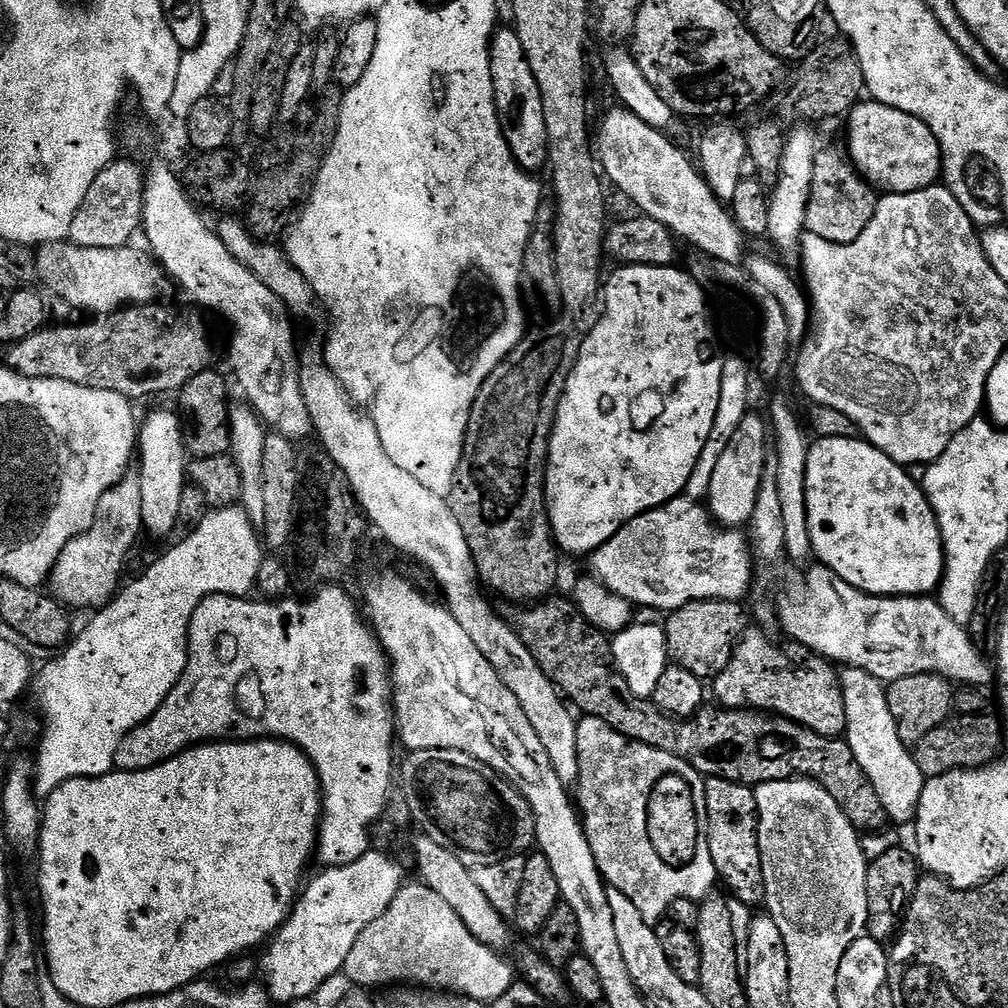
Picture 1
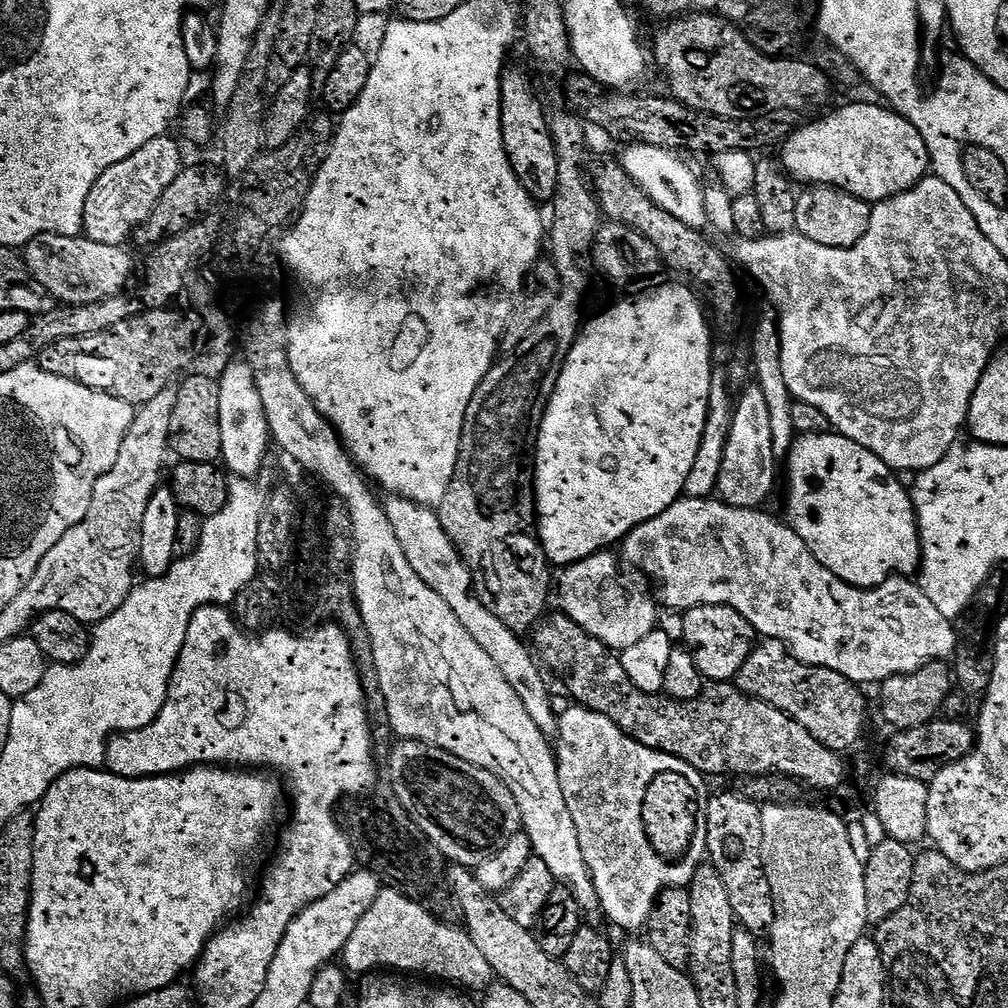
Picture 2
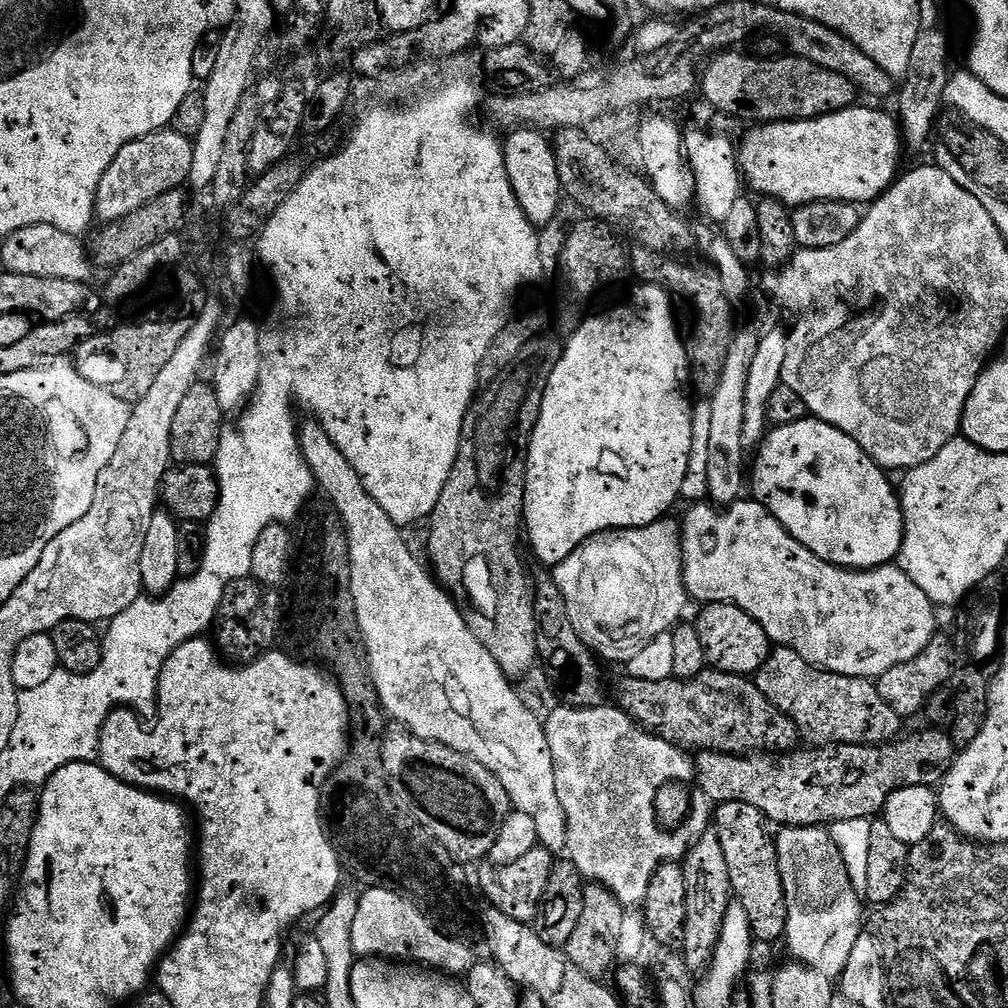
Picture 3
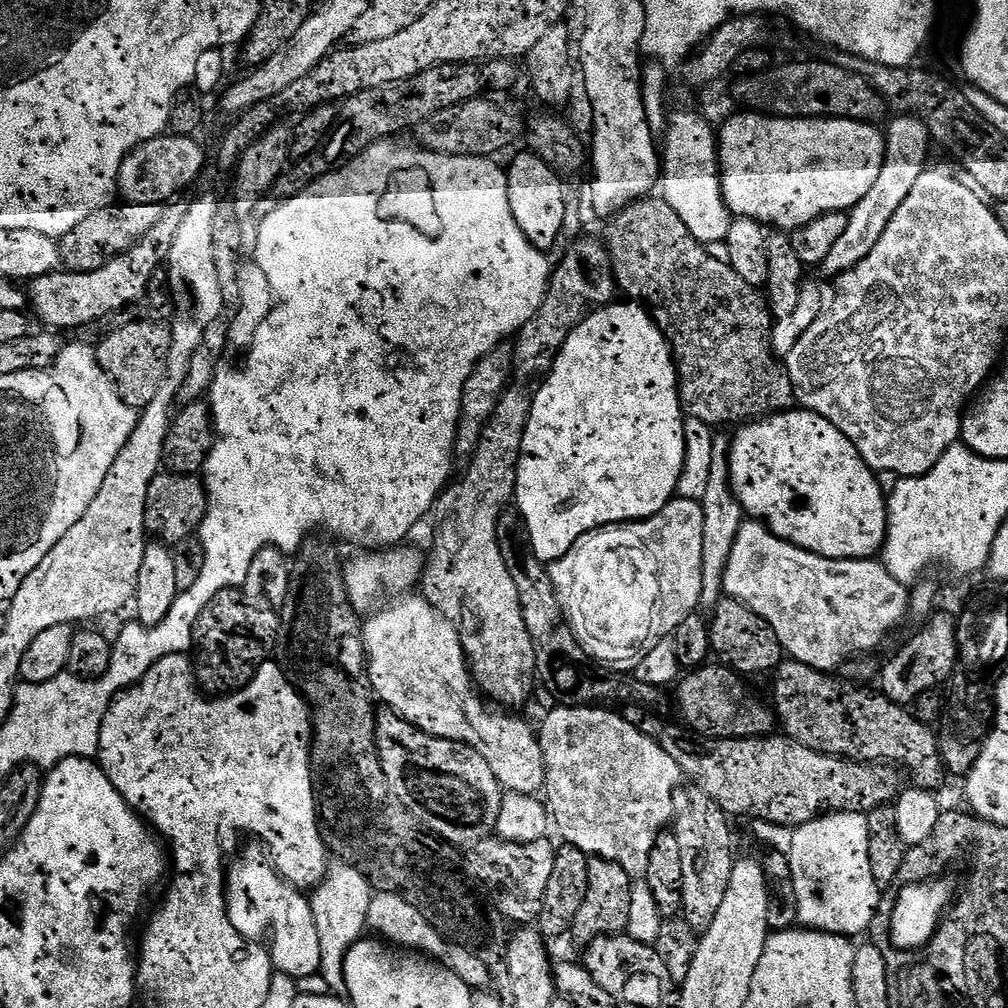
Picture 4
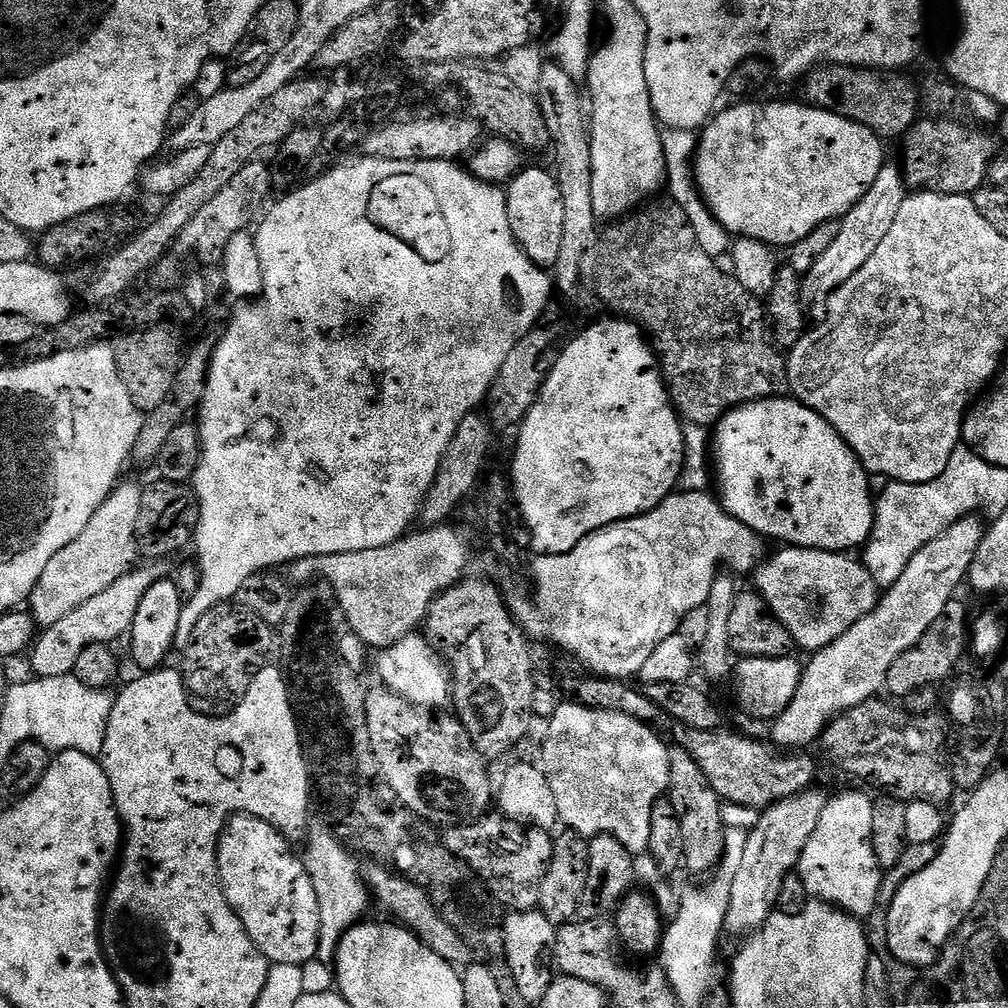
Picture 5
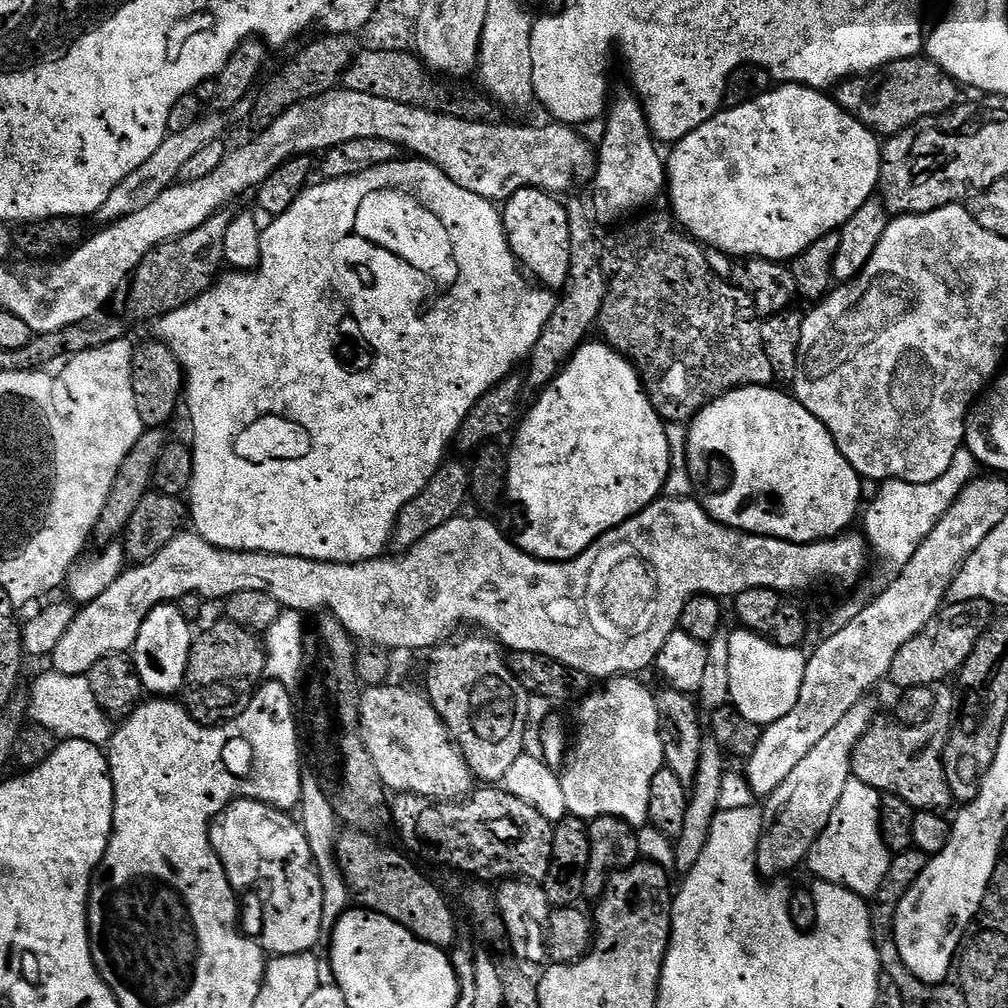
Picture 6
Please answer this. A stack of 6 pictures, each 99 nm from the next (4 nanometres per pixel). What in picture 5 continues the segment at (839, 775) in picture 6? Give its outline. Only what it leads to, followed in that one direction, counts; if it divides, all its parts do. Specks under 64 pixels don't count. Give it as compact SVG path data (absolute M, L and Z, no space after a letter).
M813 786L807 792L799 792L797 796L771 804L761 811L760 821L748 832L746 850L734 874L730 906L724 923L729 933L743 937L755 932L768 921L768 917L779 905L782 882L786 882L786 878L797 871L802 852L817 829L822 812L829 802L829 797L823 796L818 789L819 787Z

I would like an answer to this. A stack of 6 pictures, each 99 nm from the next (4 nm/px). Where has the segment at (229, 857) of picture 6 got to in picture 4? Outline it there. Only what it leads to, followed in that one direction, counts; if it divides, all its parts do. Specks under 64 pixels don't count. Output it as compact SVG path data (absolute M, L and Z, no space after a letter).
M259 847L258 849L246 848L243 849L244 856L237 855L226 872L228 917L234 930L238 930L238 934L242 934L247 940L257 942L263 941L265 939L263 936L268 936L266 947L268 953L272 955L272 967L276 972L286 974L291 980L297 982L303 982L307 976L315 977L319 973L322 962L322 946L318 946L318 926L314 926L311 899L301 889L285 880L276 871L273 861L266 858L265 853Z

